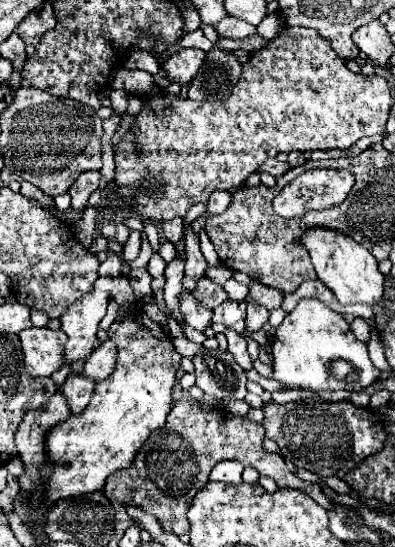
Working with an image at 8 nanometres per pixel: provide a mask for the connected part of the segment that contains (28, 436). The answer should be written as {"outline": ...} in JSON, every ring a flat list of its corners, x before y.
{"outline":[[56,392,44,406,36,410,28,410,20,428,16,430,16,448,20,458,26,464,26,474,20,476,20,486,30,492,40,480,40,466,46,464,44,452,44,436,50,428,64,422,70,416,68,400,64,400,62,392]]}

